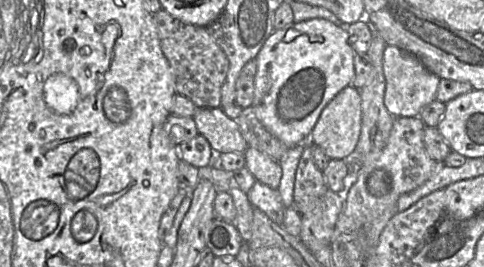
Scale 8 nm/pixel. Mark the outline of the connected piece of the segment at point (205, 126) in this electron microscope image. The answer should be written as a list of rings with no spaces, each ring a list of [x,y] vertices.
[[[221,107],[199,108],[193,119],[198,133],[207,139],[215,155],[225,152],[244,154],[249,147],[237,122],[228,117]]]

